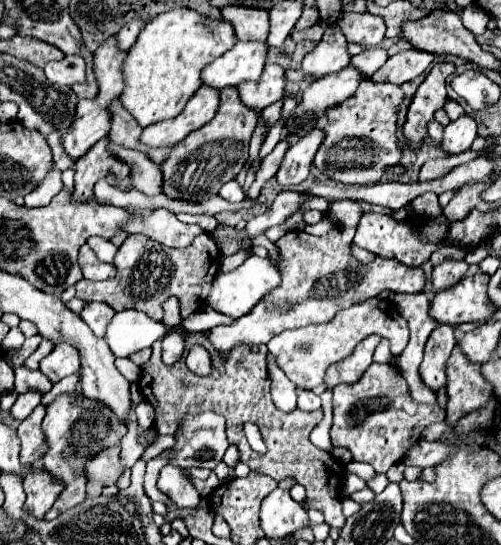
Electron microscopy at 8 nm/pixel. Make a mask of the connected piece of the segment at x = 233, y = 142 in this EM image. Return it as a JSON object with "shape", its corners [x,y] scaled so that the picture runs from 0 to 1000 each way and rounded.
{"shape":[[[465,158],[445,161],[441,191],[433,198],[429,217],[413,224],[405,235],[381,242],[365,261],[349,264],[349,275],[321,301],[325,352],[337,363],[361,363],[381,371],[401,371],[401,367],[413,367],[417,360],[437,356],[437,345],[453,330],[469,327],[477,312],[493,301],[497,257],[505,250],[505,239],[513,235],[513,224],[517,224],[513,202],[485,194],[485,183],[477,180],[473,161]]]}

